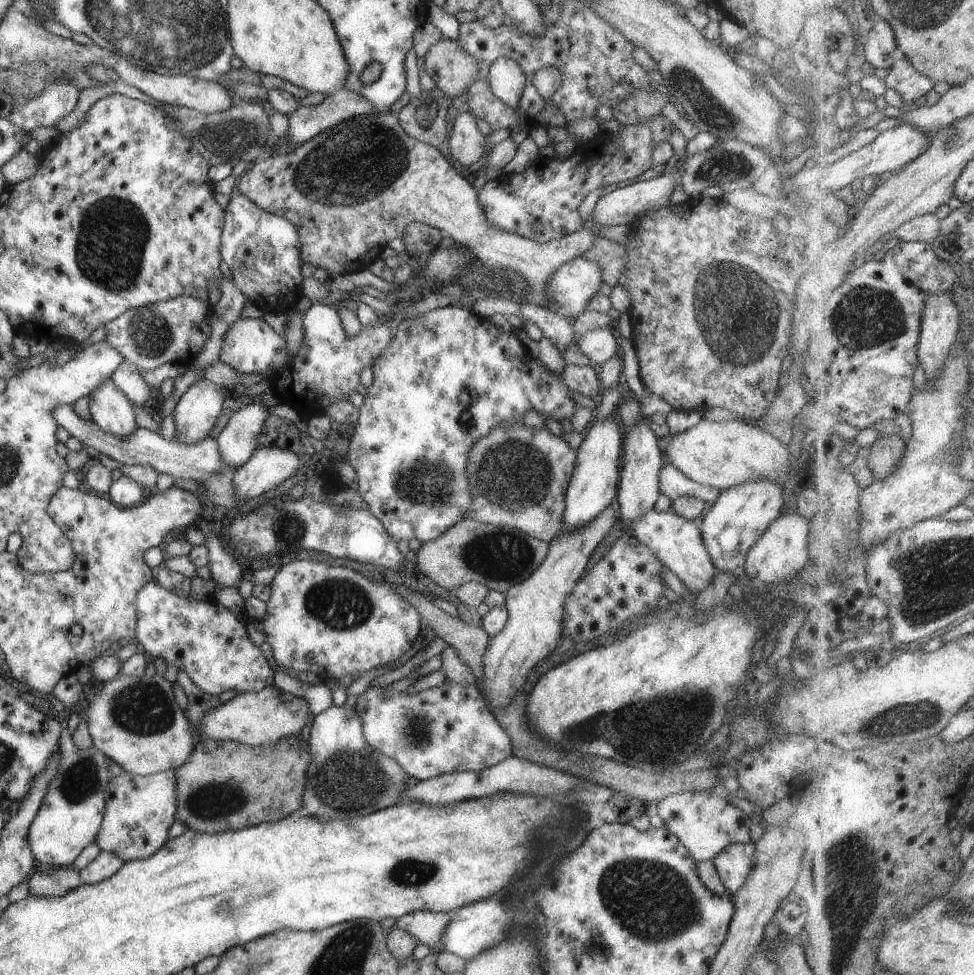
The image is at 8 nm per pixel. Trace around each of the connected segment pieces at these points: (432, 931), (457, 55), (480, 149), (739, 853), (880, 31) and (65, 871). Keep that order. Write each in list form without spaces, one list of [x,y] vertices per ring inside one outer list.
[[[418,910],[400,916],[393,927],[408,932],[415,940],[430,948],[430,953],[442,950],[444,928],[449,924],[450,913]]]
[[[440,40],[429,47],[424,57],[425,74],[430,76],[436,87],[451,99],[465,93],[469,85],[480,76],[477,61],[467,54],[467,51],[463,50],[457,41]]]
[[[469,111],[457,112],[448,133],[449,152],[463,166],[479,162],[485,152],[483,141],[486,139],[477,129],[474,117]]]
[[[751,842],[731,843],[712,858],[716,873],[729,894],[732,895],[745,882],[748,870],[751,870],[753,851]]]
[[[879,22],[875,24],[875,30],[871,30],[871,34],[867,39],[867,64],[868,69],[888,68],[892,66],[902,56],[899,48],[896,34],[887,22]]]
[[[50,867],[46,871],[35,872],[26,885],[28,894],[38,897],[60,897],[79,886],[78,870],[73,867]]]

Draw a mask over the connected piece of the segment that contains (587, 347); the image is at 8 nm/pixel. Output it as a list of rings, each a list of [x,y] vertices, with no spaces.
[[[596,327],[583,330],[582,333],[581,336],[578,335],[579,340],[573,340],[573,343],[577,344],[579,352],[585,355],[594,367],[601,366],[615,354],[618,346],[608,328]]]

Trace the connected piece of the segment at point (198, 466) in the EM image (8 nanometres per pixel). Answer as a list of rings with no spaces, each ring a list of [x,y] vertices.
[[[56,404],[52,410],[56,423],[62,426],[70,436],[75,437],[80,444],[95,448],[97,452],[100,452],[101,458],[111,465],[129,467],[150,464],[158,473],[169,474],[174,479],[191,478],[199,481],[206,481],[217,473],[232,476],[235,472],[222,461],[215,439],[207,437],[194,445],[184,445],[176,442],[175,438],[171,441],[164,440],[159,433],[141,427],[135,427],[135,430],[132,430],[127,436],[118,437],[101,430],[90,420],[77,417],[71,407],[71,404]]]

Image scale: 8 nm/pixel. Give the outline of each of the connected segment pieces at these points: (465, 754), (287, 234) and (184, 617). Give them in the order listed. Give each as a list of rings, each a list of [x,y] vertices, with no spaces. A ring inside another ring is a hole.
[[[445,680],[442,682],[442,684],[440,686],[435,686],[433,688],[429,688],[426,690],[423,690],[417,694],[415,694],[414,696],[407,696],[406,691],[400,692],[398,694],[395,694],[394,696],[389,696],[385,698],[384,696],[381,696],[381,690],[385,689],[379,689],[379,688],[366,688],[361,694],[359,694],[357,696],[357,701],[356,701],[356,705],[354,707],[354,711],[359,715],[359,718],[362,720],[362,731],[363,731],[363,736],[364,739],[367,741],[367,744],[369,744],[369,746],[372,746],[375,750],[378,750],[380,753],[385,754],[385,756],[388,756],[389,758],[395,759],[395,762],[397,762],[397,764],[399,764],[400,768],[403,769],[408,776],[414,776],[415,778],[417,778],[418,781],[422,781],[425,779],[432,779],[433,777],[436,777],[437,775],[442,775],[443,773],[452,773],[455,771],[475,771],[475,772],[479,772],[480,770],[483,770],[484,768],[493,766],[494,764],[497,764],[498,762],[501,762],[501,760],[503,760],[504,758],[507,758],[509,756],[511,756],[512,754],[512,746],[510,745],[510,738],[507,736],[507,733],[499,726],[499,723],[494,719],[494,716],[491,712],[491,710],[489,710],[486,706],[485,706],[485,702],[480,694],[480,692],[478,691],[477,686],[475,685],[458,685],[455,683],[450,683],[449,681]]]
[[[235,193],[225,205],[220,255],[230,270],[233,282],[249,302],[257,302],[257,306],[264,312],[286,314],[302,296],[299,269],[303,262],[297,229],[285,217],[259,208],[241,193]]]
[[[151,580],[139,589],[135,608],[134,641],[139,642],[147,657],[163,659],[177,671],[187,673],[201,691],[217,695],[230,690],[257,692],[273,685],[274,671],[261,653],[264,646],[258,647],[247,637],[247,619],[240,621],[218,601],[199,602],[176,595]]]

